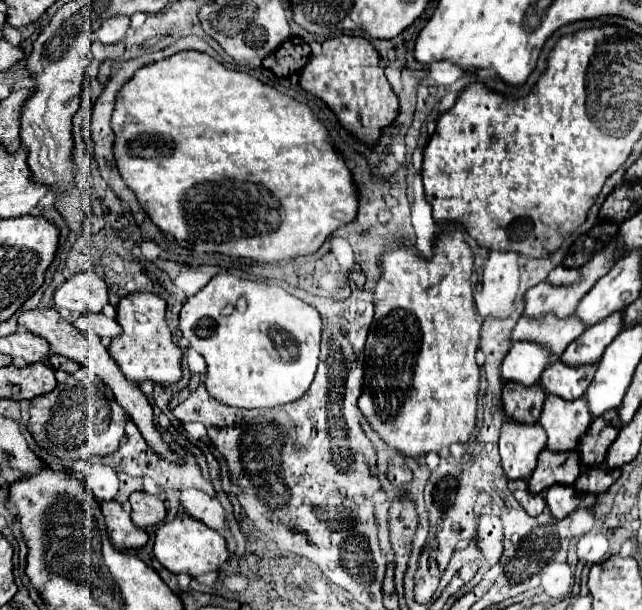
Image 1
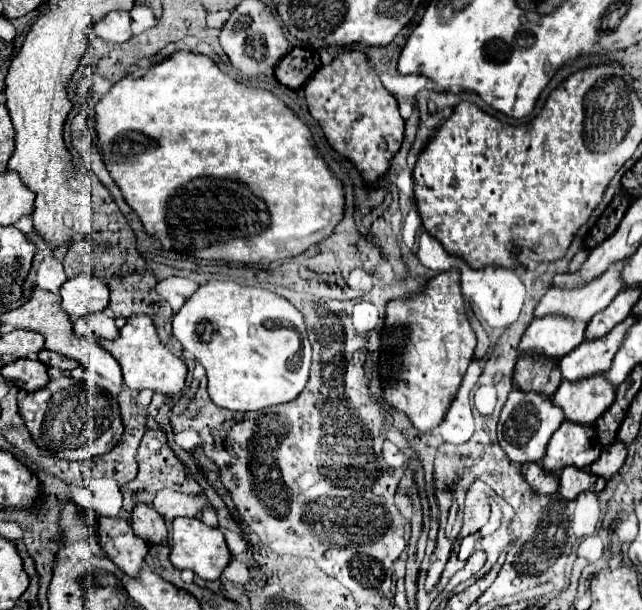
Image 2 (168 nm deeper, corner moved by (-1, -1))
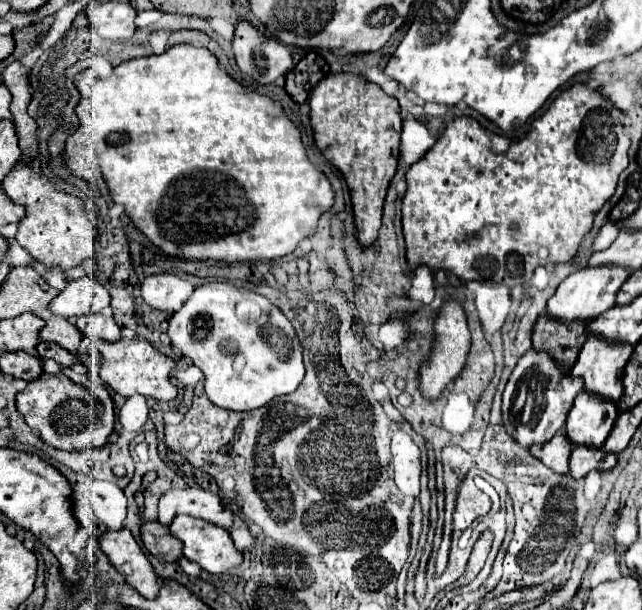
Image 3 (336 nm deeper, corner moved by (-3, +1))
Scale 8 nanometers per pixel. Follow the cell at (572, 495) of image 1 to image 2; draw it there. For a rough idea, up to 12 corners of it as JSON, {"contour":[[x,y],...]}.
{"contour":[[576,468],[560,472],[560,496],[574,500],[580,492],[600,492],[606,480]]}

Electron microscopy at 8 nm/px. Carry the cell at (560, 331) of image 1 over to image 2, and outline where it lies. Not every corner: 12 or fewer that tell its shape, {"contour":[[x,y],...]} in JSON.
{"contour":[[624,264],[576,292],[550,288],[534,318],[590,322],[620,292]]}

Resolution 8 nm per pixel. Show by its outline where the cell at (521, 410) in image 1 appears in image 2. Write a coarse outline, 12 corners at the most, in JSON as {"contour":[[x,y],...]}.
{"contour":[[518,356],[514,388],[550,398],[562,382],[556,364]]}

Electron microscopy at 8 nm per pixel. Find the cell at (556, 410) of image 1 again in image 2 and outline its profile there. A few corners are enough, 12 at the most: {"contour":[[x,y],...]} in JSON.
{"contour":[[604,376],[562,380],[552,404],[568,422],[592,426],[612,404]]}

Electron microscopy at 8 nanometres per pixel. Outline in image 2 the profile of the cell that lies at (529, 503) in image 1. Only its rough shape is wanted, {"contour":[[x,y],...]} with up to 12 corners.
{"contour":[[522,464],[532,474],[532,492],[558,492],[558,476],[544,476],[538,464]]}

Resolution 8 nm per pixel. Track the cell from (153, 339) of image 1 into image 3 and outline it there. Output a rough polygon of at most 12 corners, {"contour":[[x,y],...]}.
{"contour":[[140,338],[94,342],[120,396],[176,398],[174,360]]}

